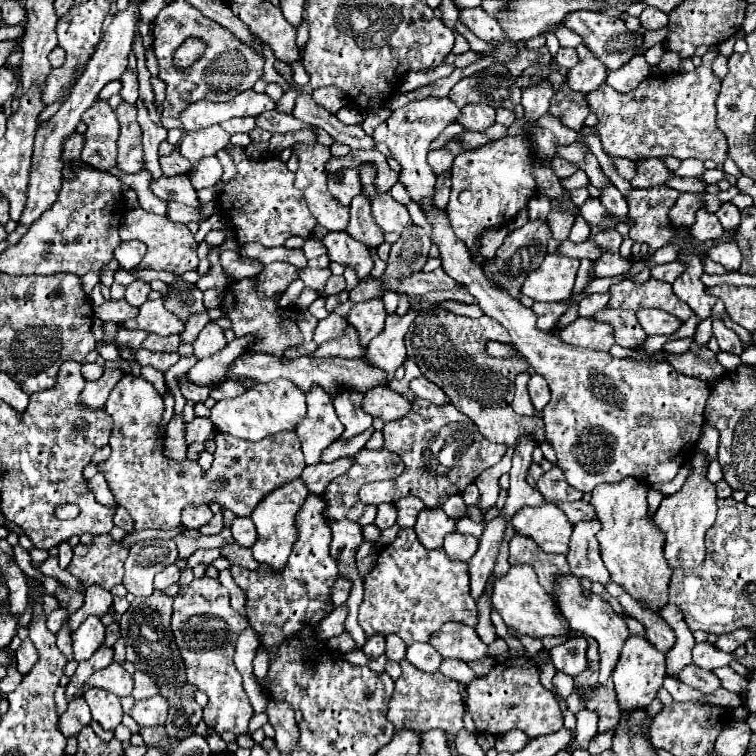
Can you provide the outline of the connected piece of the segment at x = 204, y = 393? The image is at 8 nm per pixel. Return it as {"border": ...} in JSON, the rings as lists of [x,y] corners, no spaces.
{"border":[[[181,374],[179,376],[179,388],[183,392],[183,398],[185,398],[185,412],[183,412],[183,422],[189,424],[193,418],[195,418],[195,404],[197,402],[205,402],[209,398],[209,392],[219,388],[219,384],[209,384],[209,386],[201,386],[201,384],[195,384],[189,380],[187,374]]]}

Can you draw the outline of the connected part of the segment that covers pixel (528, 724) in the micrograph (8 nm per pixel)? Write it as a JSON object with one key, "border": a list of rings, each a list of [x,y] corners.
{"border":[[[511,656],[495,664],[487,676],[473,678],[467,684],[467,694],[465,708],[473,716],[477,732],[501,736],[517,728],[529,738],[537,738],[563,728],[563,714],[559,708],[555,708],[555,696],[541,684],[537,664],[529,656]]]}

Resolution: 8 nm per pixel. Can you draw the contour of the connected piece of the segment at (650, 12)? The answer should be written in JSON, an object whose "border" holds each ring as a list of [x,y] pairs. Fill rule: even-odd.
{"border":[[[645,8],[645,10],[641,12],[639,20],[641,20],[641,26],[643,26],[645,30],[659,30],[659,28],[665,28],[665,26],[669,24],[667,14],[655,12],[655,8]]]}

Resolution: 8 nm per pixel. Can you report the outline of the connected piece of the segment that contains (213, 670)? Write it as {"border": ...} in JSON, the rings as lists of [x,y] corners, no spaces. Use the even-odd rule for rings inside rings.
{"border":[[[207,576],[195,578],[191,584],[183,586],[175,596],[171,630],[175,634],[175,644],[185,662],[185,680],[187,684],[203,690],[209,696],[209,702],[205,706],[205,724],[217,734],[245,734],[253,716],[253,708],[241,686],[241,674],[233,664],[235,640],[247,626],[247,618],[239,616],[229,606],[229,590],[219,580]]]}

